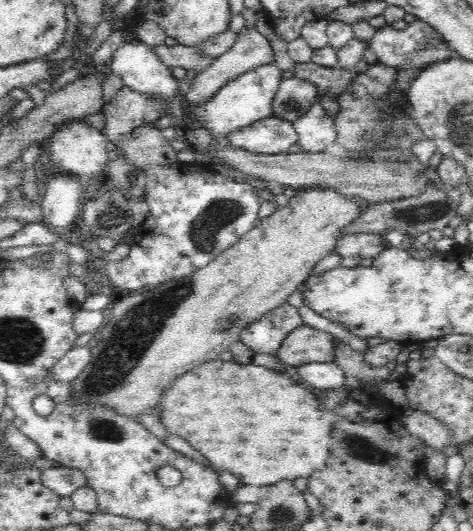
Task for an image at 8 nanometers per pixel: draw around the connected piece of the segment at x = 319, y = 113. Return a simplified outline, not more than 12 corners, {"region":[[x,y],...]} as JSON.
{"region":[[320,103],[291,123],[304,152],[337,142],[335,119]]}

